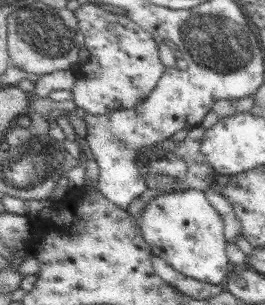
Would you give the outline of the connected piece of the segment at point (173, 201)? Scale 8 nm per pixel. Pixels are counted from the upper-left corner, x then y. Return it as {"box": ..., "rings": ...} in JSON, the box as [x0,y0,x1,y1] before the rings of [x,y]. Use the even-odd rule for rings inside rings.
{"box":[135,190,232,286],"rings":[[[174,190],[172,193],[158,195],[148,201],[147,211],[142,216],[135,216],[143,230],[144,241],[151,246],[153,254],[165,261],[177,272],[211,285],[223,286],[232,270],[231,260],[227,256],[226,226],[223,218],[216,213],[214,206],[207,200],[205,192],[200,190]]]}

